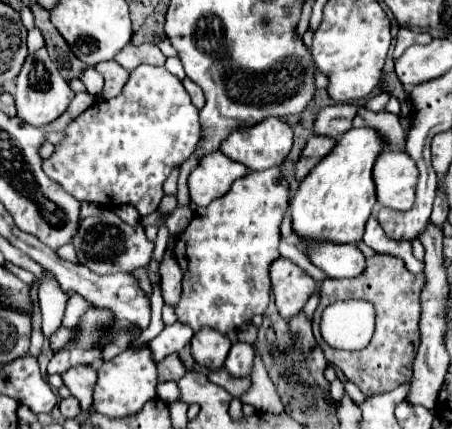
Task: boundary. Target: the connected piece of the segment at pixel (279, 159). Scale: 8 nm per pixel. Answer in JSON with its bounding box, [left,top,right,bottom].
[221,117,293,171]

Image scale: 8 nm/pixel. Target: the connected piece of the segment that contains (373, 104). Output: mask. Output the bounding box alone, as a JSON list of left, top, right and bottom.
[365,92,390,112]

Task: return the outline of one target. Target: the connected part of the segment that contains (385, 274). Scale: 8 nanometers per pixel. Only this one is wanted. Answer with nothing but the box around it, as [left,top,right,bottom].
[313,255,425,395]

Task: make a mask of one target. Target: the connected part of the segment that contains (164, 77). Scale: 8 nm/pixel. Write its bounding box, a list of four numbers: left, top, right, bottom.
[43,65,201,215]

